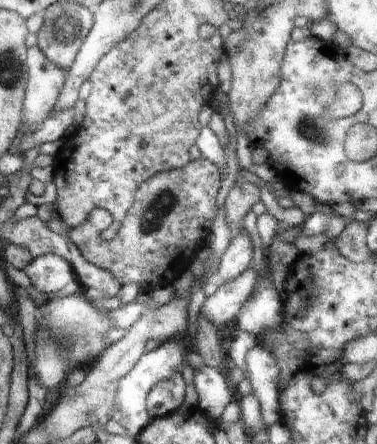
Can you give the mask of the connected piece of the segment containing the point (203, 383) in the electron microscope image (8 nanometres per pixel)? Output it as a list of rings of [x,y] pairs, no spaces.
[[[202,366],[194,373],[194,387],[198,394],[198,406],[212,421],[217,421],[230,401],[237,396],[226,378],[226,371]]]

